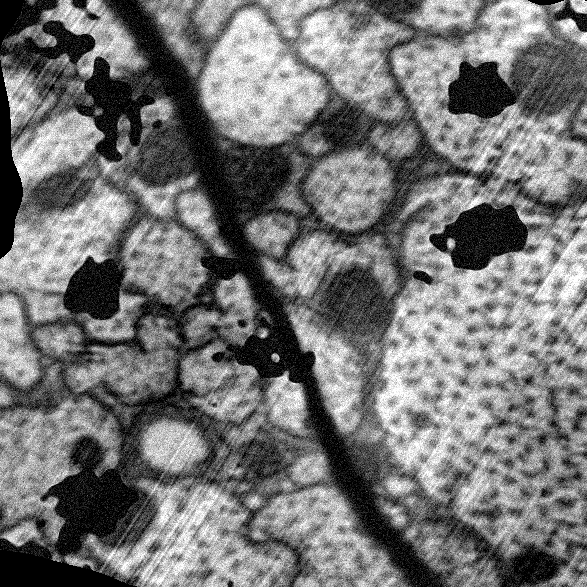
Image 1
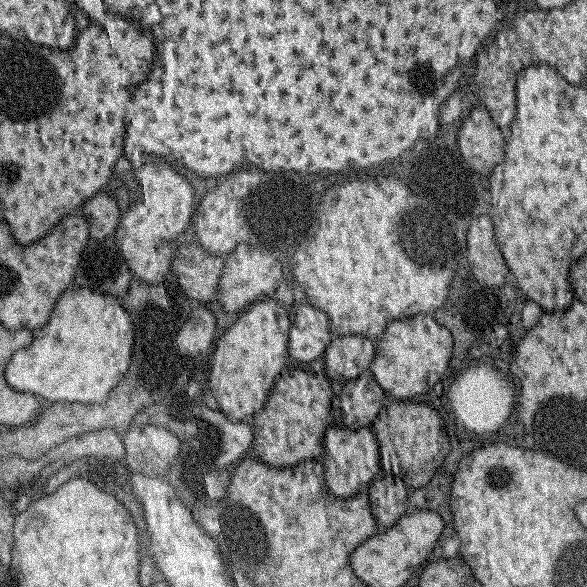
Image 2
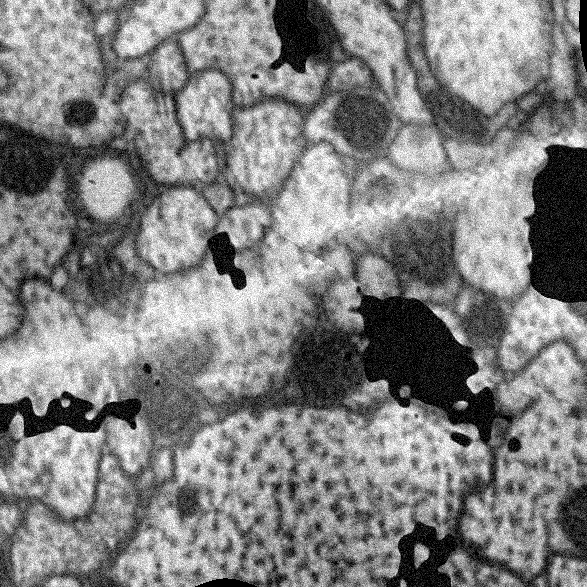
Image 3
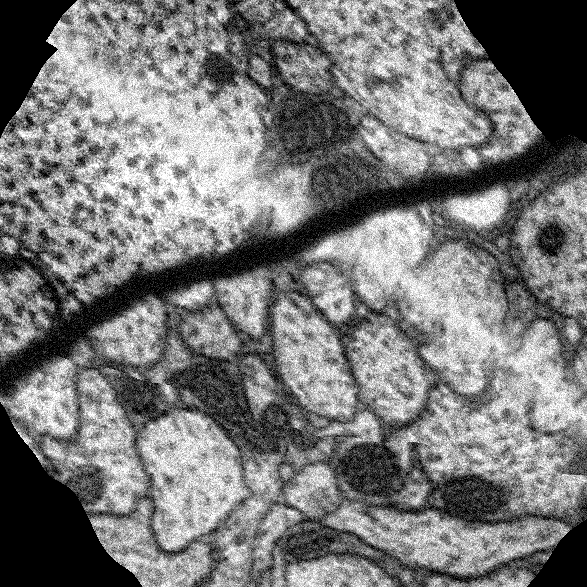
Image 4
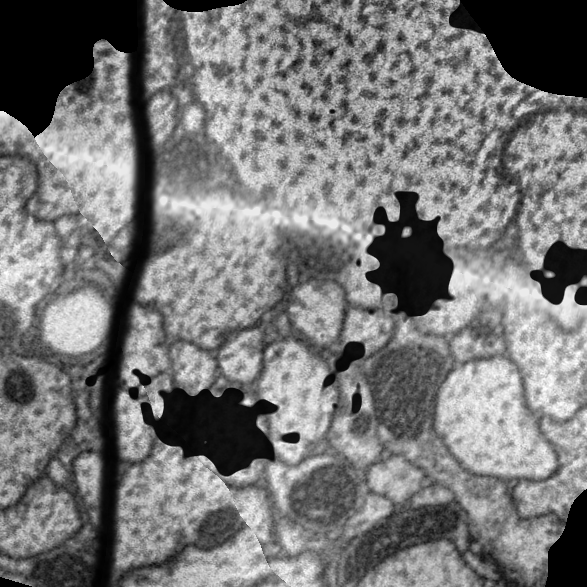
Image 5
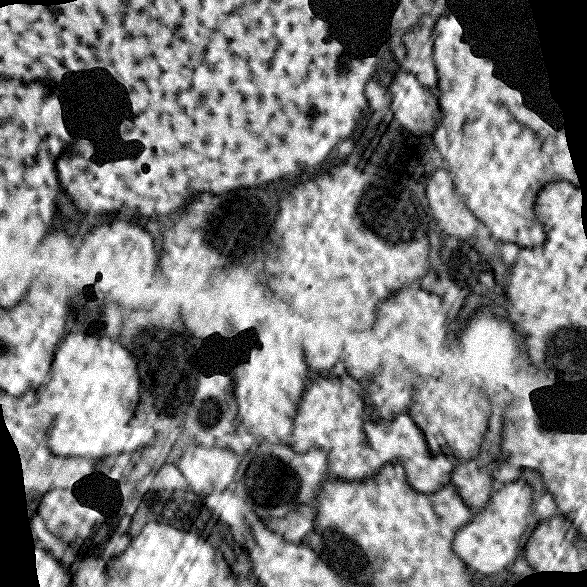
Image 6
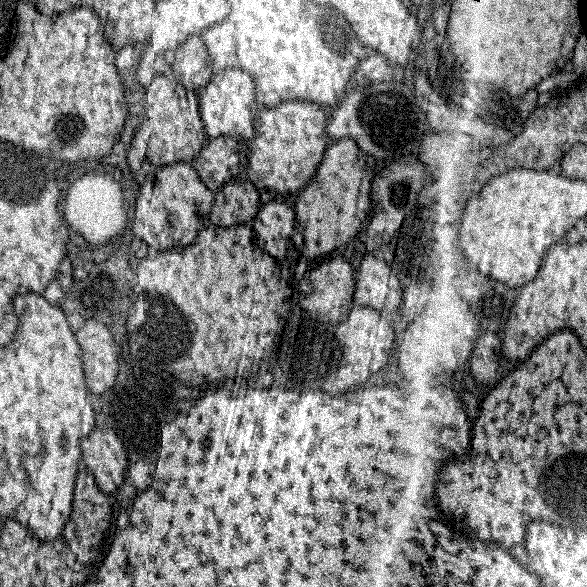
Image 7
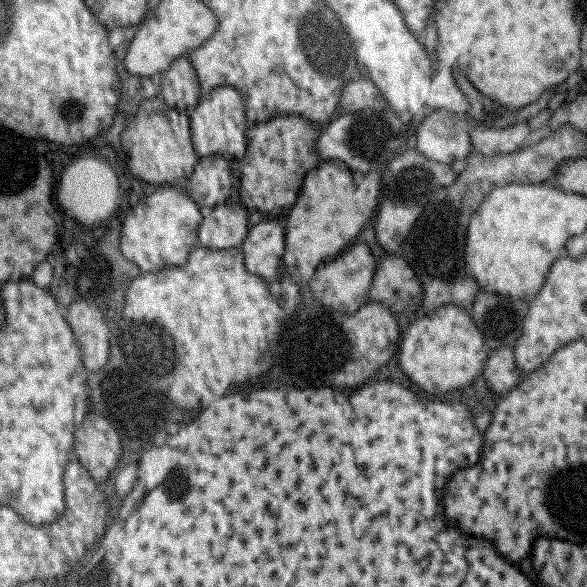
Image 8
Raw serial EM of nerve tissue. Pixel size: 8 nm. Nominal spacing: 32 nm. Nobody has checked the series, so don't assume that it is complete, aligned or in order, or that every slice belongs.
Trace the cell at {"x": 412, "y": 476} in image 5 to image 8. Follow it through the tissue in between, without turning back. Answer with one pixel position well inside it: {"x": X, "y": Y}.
{"x": 444, "y": 137}

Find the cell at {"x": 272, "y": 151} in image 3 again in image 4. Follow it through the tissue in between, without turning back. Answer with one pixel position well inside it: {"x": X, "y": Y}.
{"x": 392, "y": 381}

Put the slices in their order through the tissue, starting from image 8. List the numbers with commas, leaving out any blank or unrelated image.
8, 2, 4, 3, 6, 1, 7, 5

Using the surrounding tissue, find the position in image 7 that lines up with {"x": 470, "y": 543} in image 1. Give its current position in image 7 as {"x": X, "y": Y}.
{"x": 96, "y": 553}

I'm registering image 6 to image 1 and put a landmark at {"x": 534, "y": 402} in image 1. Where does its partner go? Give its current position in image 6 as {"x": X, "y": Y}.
{"x": 247, "y": 24}

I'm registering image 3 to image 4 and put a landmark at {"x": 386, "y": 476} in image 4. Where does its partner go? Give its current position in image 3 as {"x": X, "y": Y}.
{"x": 355, "y": 105}

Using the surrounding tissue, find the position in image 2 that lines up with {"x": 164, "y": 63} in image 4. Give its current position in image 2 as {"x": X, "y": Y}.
{"x": 392, "y": 34}

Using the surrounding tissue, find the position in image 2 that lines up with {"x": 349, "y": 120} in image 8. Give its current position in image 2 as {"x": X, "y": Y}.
{"x": 220, "y": 461}

